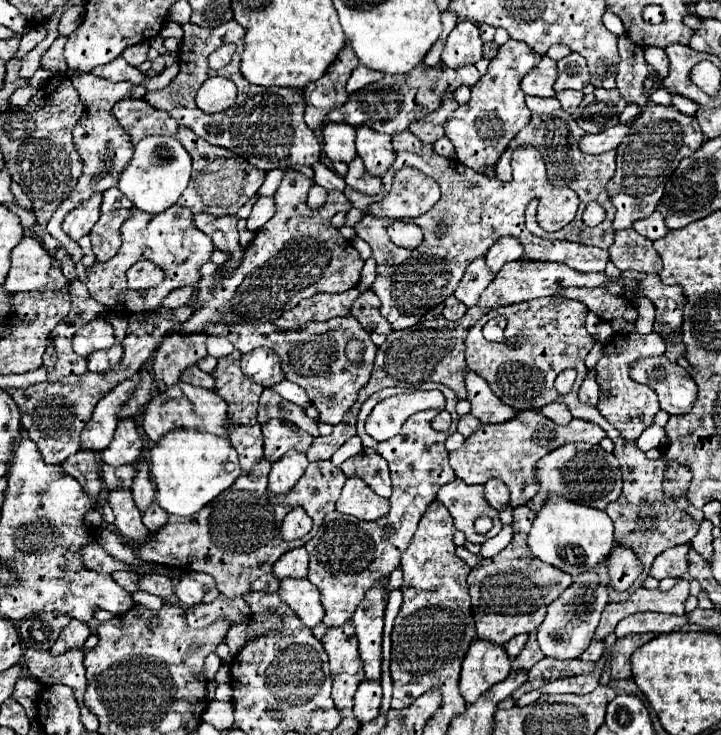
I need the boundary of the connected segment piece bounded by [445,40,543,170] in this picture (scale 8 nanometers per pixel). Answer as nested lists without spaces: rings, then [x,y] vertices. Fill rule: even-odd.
[[[507,40],[503,46],[499,46],[497,56],[489,62],[487,74],[471,88],[471,100],[457,108],[457,112],[453,112],[445,124],[445,136],[453,142],[457,160],[461,164],[471,166],[473,170],[495,170],[495,164],[507,150],[509,142],[523,126],[527,126],[527,120],[531,118],[531,112],[525,106],[525,94],[519,84],[523,76],[539,64],[541,58],[543,56],[519,40]]]

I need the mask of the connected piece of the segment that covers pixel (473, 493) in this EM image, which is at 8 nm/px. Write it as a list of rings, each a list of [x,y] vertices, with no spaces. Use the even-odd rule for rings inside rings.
[[[455,478],[453,482],[439,488],[437,500],[449,510],[449,514],[455,520],[455,528],[463,530],[469,542],[481,544],[481,542],[493,538],[503,526],[499,520],[499,512],[485,502],[481,486],[463,484],[463,480]],[[479,516],[489,516],[493,520],[493,528],[487,534],[477,534],[473,530],[473,522]]]

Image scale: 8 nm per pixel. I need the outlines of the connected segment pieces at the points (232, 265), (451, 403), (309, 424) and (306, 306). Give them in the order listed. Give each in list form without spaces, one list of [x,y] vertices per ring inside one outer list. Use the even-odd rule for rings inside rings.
[[[195,214],[193,220],[195,226],[199,226],[207,236],[211,236],[217,250],[229,254],[229,260],[221,266],[221,276],[231,276],[231,272],[239,268],[239,260],[243,260],[243,248],[237,234],[237,216],[215,218],[211,214]]]
[[[427,382],[425,386],[427,386],[427,390],[429,390],[429,388],[437,388],[437,390],[441,390],[441,392],[447,396],[447,412],[453,416],[453,424],[451,424],[451,430],[449,430],[449,432],[453,432],[455,422],[457,422],[457,418],[459,418],[457,412],[455,412],[455,404],[457,404],[457,396],[455,396],[455,392],[451,392],[447,386],[443,386],[443,384],[435,384],[435,382],[431,382],[431,384]]]
[[[263,390],[261,398],[259,398],[259,422],[265,424],[271,418],[281,418],[281,420],[289,420],[293,422],[297,428],[309,432],[311,436],[319,436],[317,432],[317,422],[313,418],[309,418],[305,414],[305,410],[285,398],[281,398],[279,394],[275,394],[273,390]]]
[[[351,288],[343,294],[315,294],[307,300],[303,300],[293,310],[285,312],[279,320],[275,320],[275,324],[283,330],[291,330],[291,328],[297,328],[311,320],[325,322],[325,320],[331,320],[337,316],[347,316],[351,312],[353,300],[359,294],[361,292],[357,288]]]

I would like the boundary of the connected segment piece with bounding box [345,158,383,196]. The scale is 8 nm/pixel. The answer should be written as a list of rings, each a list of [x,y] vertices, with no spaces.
[[[355,158],[351,164],[349,164],[349,172],[345,176],[345,182],[347,186],[351,186],[353,190],[359,190],[367,196],[375,196],[383,190],[383,184],[381,184],[381,178],[373,178],[365,172],[363,168],[363,162],[361,158]]]

